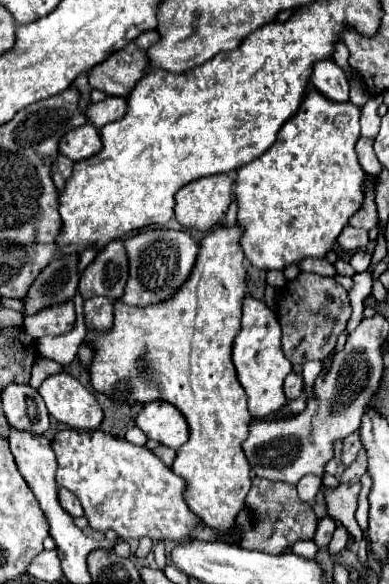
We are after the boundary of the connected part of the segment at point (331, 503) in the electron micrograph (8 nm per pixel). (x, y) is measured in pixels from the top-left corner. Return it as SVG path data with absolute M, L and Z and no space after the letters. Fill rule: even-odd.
M339 484L337 488L325 488L325 502L327 515L340 521L357 542L363 538L361 528L357 526L355 512L358 505L359 490L361 484ZM339 514L339 516L337 516Z

